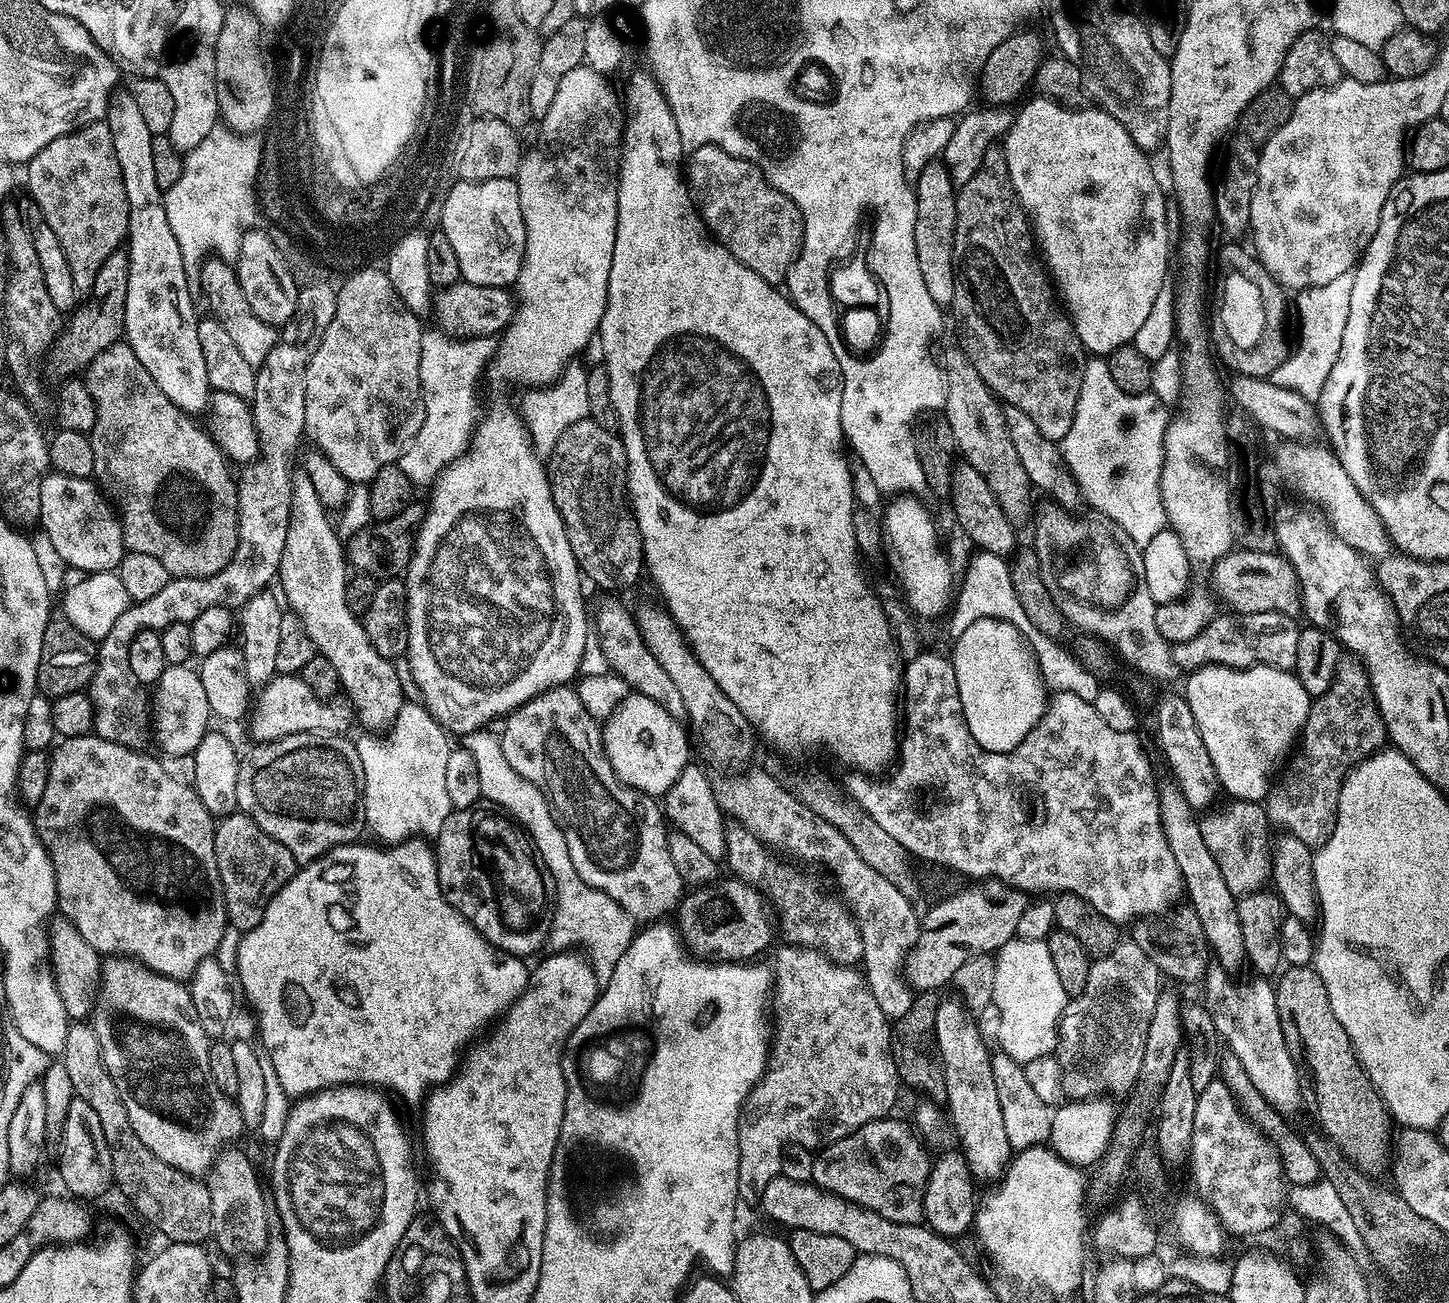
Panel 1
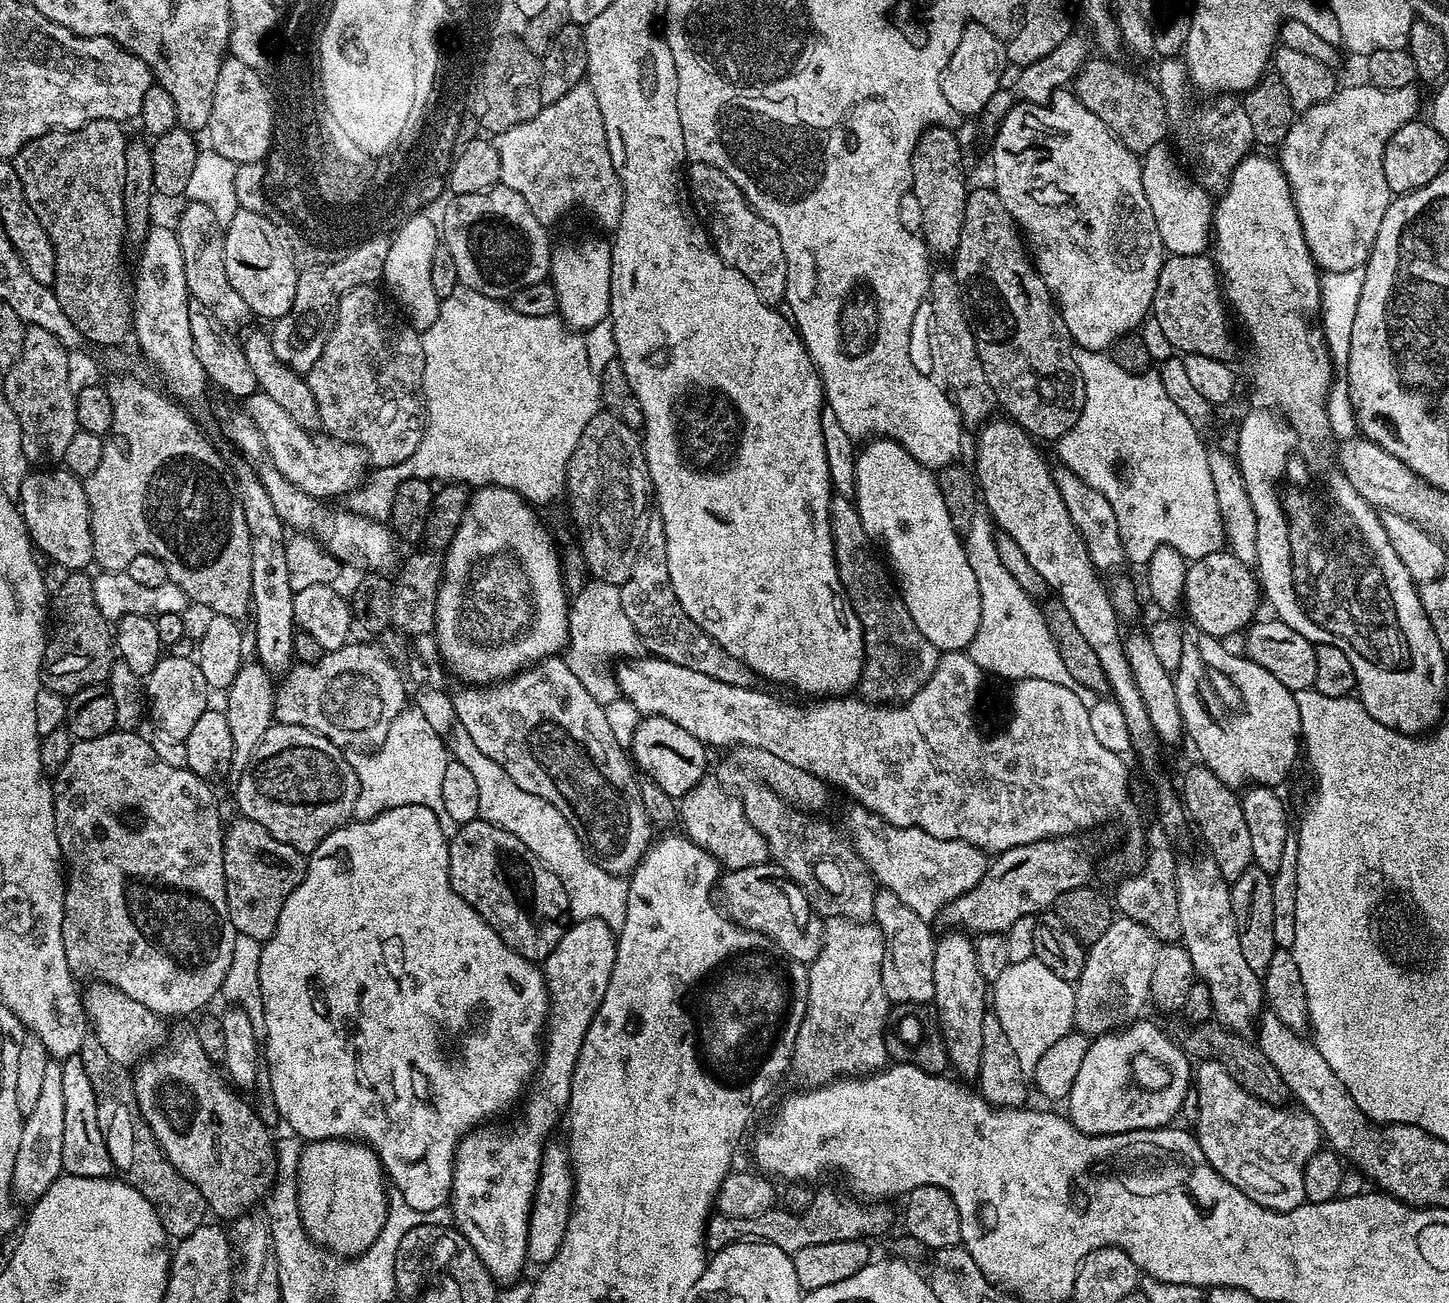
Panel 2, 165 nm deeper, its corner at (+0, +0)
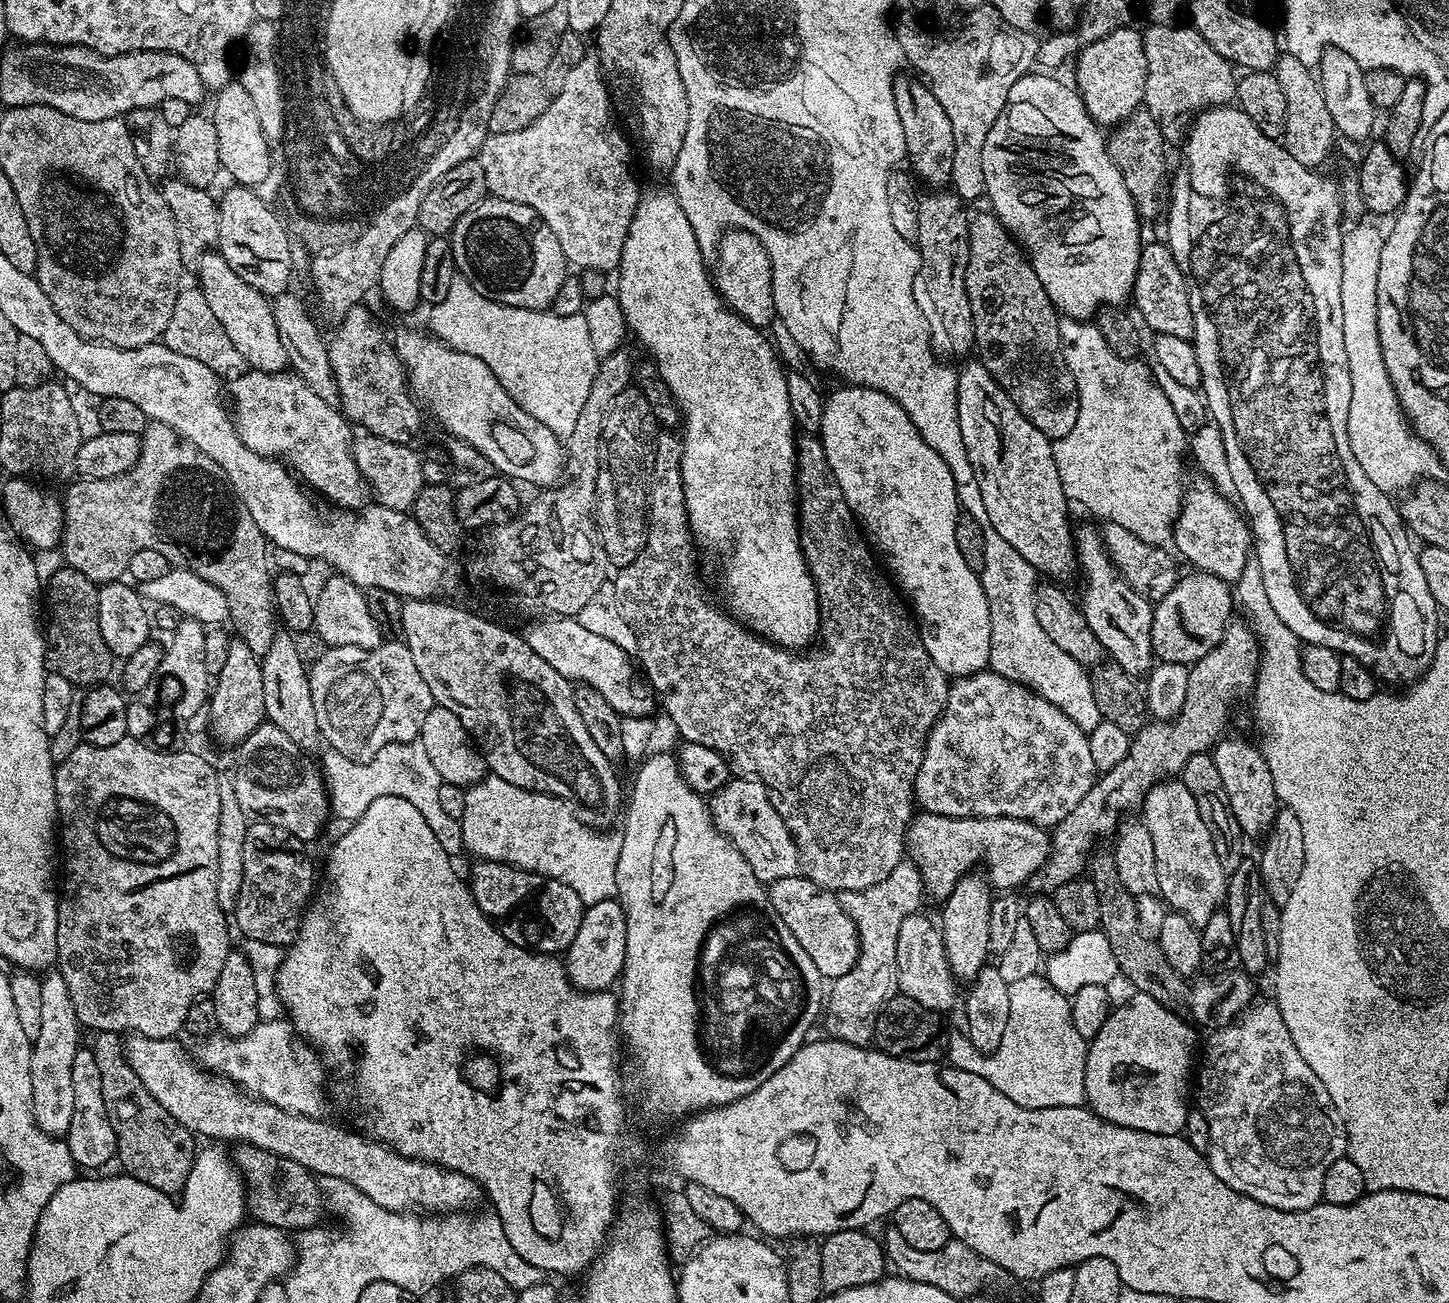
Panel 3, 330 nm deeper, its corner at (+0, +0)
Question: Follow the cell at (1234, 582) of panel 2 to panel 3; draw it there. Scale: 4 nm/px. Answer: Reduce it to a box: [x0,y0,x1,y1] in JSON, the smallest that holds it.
[1151,570,1234,665]

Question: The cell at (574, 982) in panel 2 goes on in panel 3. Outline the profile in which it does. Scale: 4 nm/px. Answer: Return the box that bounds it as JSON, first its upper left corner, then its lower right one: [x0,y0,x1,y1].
[562,898,626,992]

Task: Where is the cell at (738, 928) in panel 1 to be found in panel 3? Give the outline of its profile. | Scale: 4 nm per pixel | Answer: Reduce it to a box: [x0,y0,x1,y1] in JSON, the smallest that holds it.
[767,874,860,981]

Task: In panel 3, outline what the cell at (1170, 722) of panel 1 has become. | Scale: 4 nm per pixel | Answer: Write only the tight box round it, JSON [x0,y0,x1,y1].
[1074,523,1154,677]

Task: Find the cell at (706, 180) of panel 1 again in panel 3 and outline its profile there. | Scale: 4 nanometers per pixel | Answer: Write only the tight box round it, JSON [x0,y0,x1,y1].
[714,228,777,330]

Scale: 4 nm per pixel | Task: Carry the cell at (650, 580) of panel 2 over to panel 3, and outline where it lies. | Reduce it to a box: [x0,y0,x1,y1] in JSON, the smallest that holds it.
[614,431,949,894]

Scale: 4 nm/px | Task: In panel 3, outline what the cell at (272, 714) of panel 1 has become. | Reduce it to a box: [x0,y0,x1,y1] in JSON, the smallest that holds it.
[308,639,434,762]

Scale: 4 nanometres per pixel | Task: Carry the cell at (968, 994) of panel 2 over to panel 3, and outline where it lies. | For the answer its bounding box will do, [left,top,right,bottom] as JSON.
[938,874,994,982]

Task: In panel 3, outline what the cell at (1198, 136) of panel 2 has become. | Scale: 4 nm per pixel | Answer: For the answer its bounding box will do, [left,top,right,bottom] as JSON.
[1143,24,1237,142]

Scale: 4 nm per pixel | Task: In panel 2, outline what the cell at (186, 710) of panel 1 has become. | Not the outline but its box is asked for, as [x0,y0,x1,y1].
[146,655,210,740]

